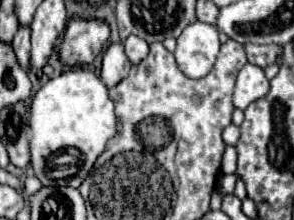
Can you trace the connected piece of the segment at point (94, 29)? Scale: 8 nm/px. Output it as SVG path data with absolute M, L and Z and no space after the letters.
M71 17L59 43L59 61L69 67L85 67L93 63L109 43L109 33L109 25L103 19Z

